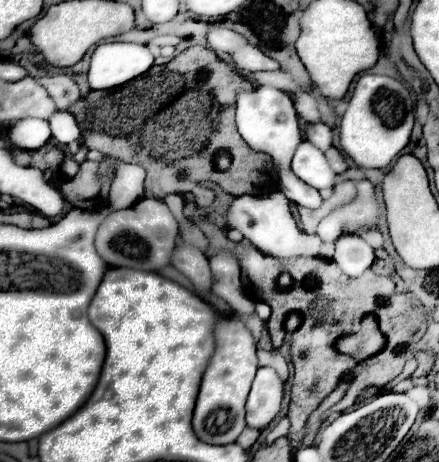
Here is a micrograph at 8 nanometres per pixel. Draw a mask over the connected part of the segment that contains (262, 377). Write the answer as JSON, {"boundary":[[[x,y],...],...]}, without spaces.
{"boundary":[[[258,368],[248,402],[246,422],[250,428],[264,430],[280,412],[284,398],[284,382],[274,368]]]}

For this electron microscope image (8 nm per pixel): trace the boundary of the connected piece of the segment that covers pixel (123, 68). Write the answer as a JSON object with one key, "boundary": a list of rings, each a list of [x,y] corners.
{"boundary":[[[106,42],[92,52],[88,82],[92,90],[114,88],[144,74],[152,64],[154,56],[146,46]]]}

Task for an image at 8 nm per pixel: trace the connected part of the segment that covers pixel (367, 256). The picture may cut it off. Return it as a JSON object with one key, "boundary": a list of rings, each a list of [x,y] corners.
{"boundary":[[[350,234],[350,244],[338,244],[334,252],[334,262],[340,266],[340,270],[352,278],[360,276],[366,268],[374,262],[374,248],[364,242],[360,236]]]}

